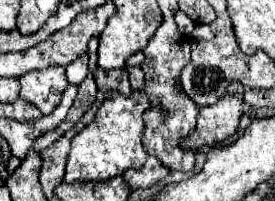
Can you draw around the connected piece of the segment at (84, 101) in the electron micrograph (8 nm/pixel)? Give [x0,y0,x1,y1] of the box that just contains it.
[64,76,96,128]

